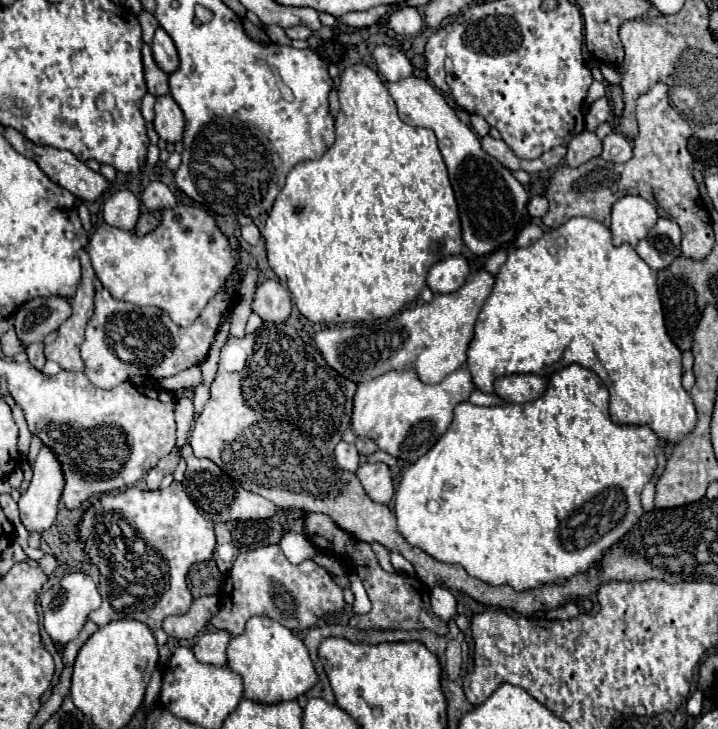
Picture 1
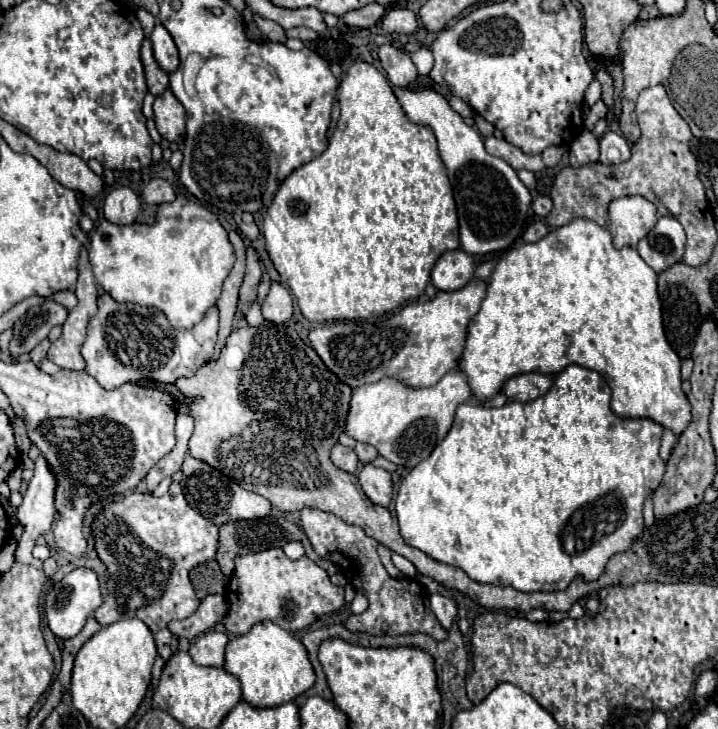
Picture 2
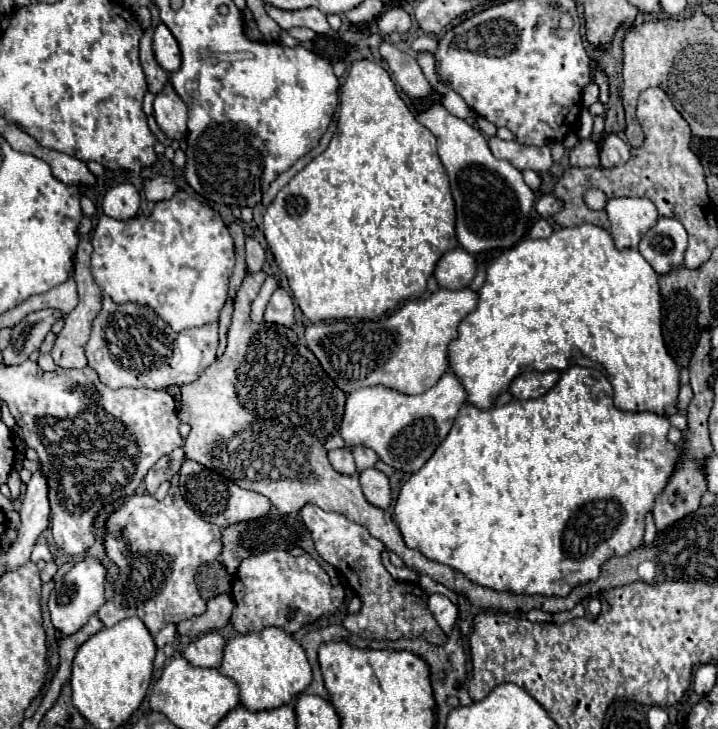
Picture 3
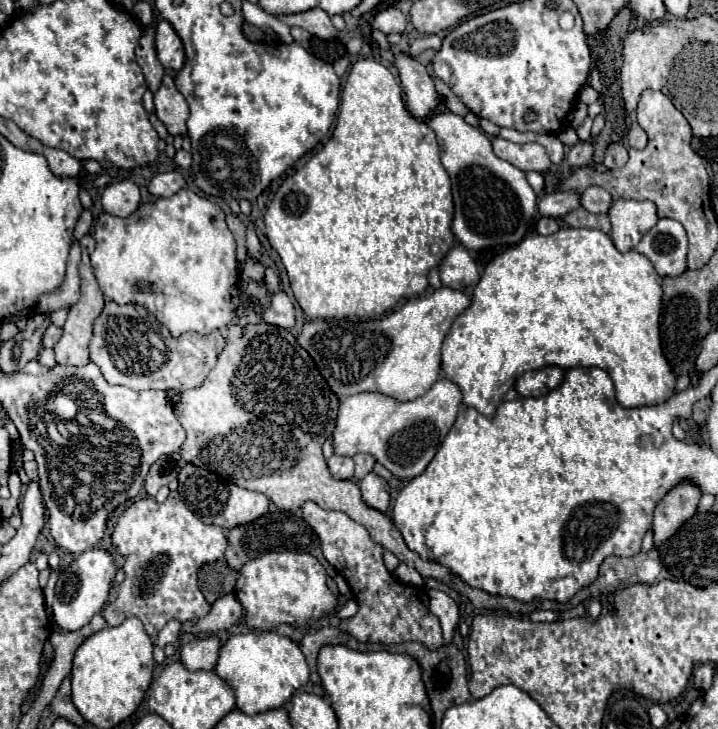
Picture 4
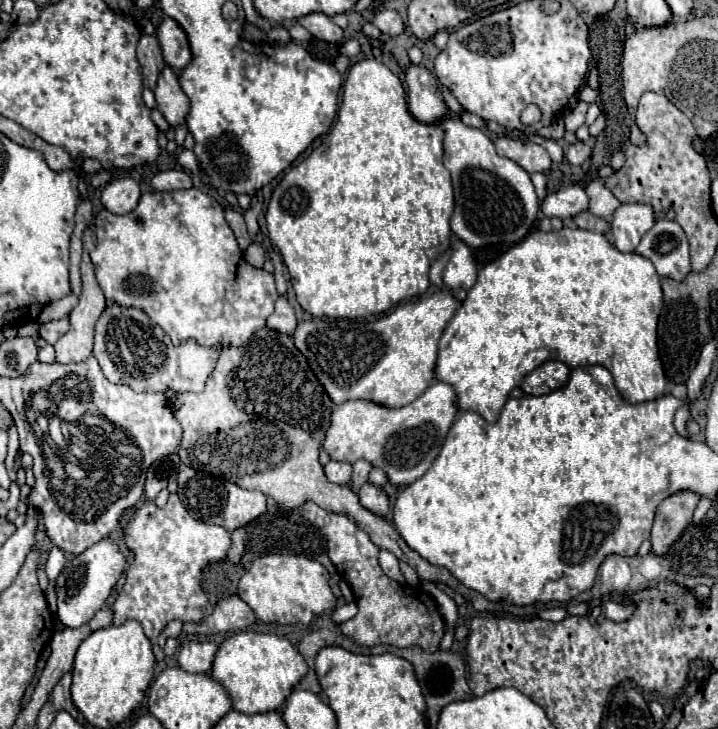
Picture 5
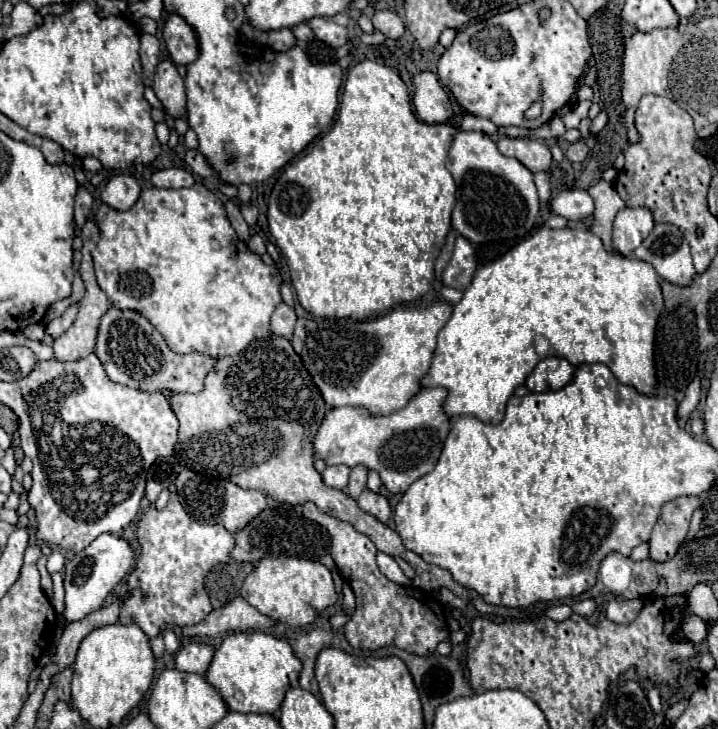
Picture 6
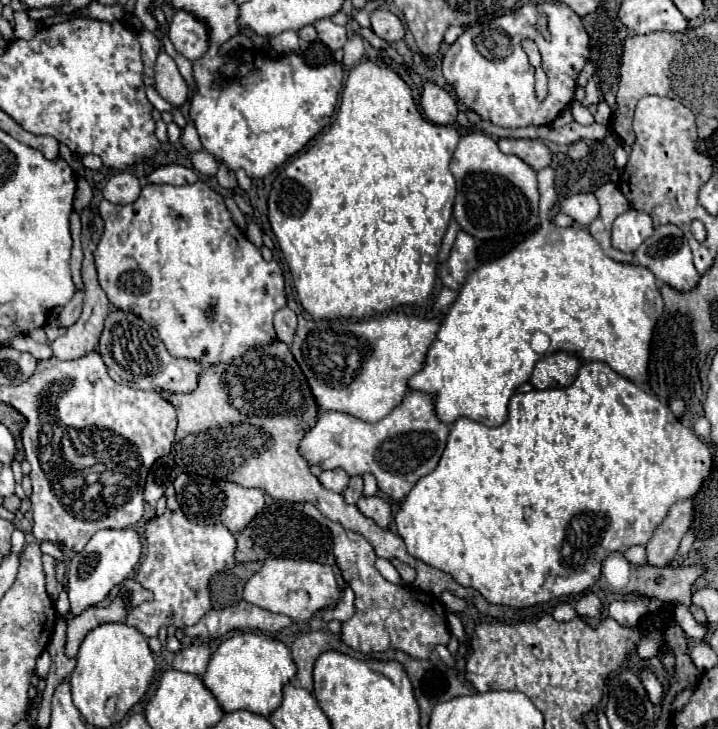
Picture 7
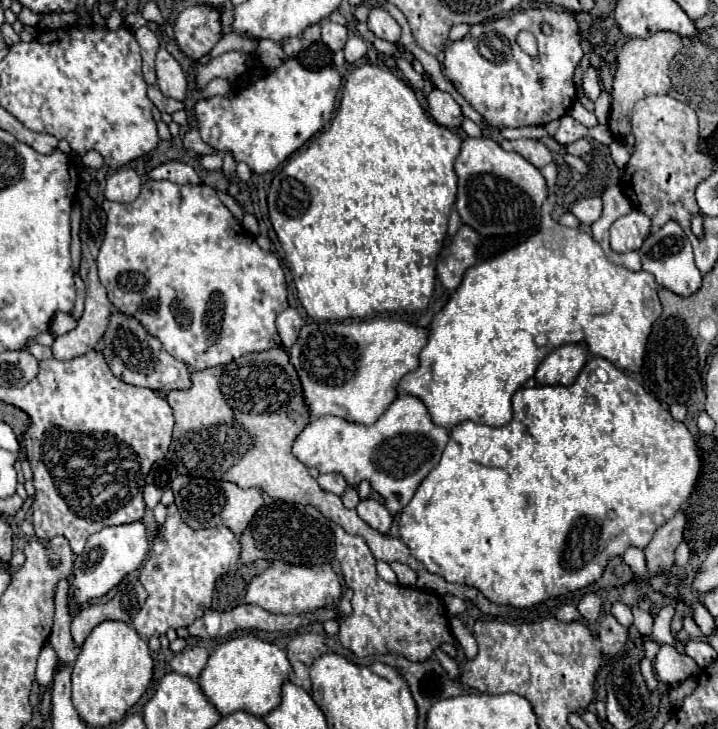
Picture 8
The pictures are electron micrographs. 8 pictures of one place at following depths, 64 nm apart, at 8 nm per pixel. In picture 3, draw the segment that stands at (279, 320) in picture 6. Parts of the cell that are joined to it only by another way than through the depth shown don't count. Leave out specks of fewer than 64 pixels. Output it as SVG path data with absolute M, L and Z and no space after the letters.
M276 288L268 306L266 306L266 312L264 312L264 320L266 322L272 322L272 324L280 324L280 326L292 326L294 322L294 304L292 304L292 298L290 294L284 290L284 288Z

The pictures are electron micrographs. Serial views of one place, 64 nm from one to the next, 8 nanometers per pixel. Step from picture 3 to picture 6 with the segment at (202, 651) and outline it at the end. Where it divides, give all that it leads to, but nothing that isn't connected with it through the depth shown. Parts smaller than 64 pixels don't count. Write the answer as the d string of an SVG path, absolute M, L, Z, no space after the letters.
M190 642L180 648L176 656L176 668L182 672L194 672L204 676L210 668L214 656L214 648L210 644L200 644L200 642Z

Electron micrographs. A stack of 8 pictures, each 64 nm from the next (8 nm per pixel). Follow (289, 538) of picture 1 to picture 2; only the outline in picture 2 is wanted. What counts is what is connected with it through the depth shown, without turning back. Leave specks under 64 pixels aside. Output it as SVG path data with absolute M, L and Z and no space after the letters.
M290 540L284 544L284 554L290 558L290 560L300 560L304 558L304 546L302 542L296 542L296 540Z

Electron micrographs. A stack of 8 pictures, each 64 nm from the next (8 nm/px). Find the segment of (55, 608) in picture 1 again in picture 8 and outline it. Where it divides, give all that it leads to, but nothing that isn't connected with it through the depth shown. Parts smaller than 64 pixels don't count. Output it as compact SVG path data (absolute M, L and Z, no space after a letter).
M142 522L108 526L92 534L86 542L84 552L74 560L72 582L70 582L74 602L82 606L88 604L90 600L106 596L108 590L118 586L126 574L134 572L142 564L146 554L148 554L148 538L146 538L146 526Z

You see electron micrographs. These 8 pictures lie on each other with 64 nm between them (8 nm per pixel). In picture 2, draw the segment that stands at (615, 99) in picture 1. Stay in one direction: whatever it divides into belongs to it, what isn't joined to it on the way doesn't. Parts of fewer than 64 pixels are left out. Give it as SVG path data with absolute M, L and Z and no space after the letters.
M606 70L596 72L596 80L600 80L602 85L602 100L607 107L612 108L614 104L614 84L610 74Z

